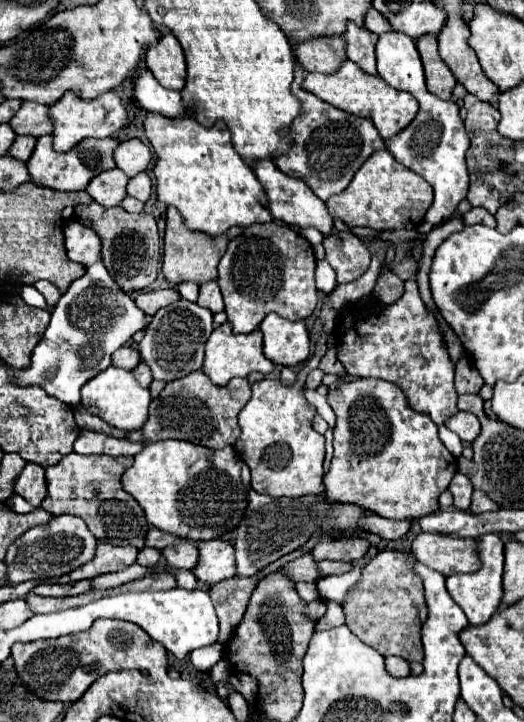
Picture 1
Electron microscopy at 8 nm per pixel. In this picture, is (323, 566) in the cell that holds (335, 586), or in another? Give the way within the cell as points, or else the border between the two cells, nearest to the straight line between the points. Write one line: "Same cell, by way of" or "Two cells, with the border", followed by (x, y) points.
Two cells, with the border (321, 578), (343, 575), (344, 573), (347, 573), (348, 571), (352, 570), (354, 563)

